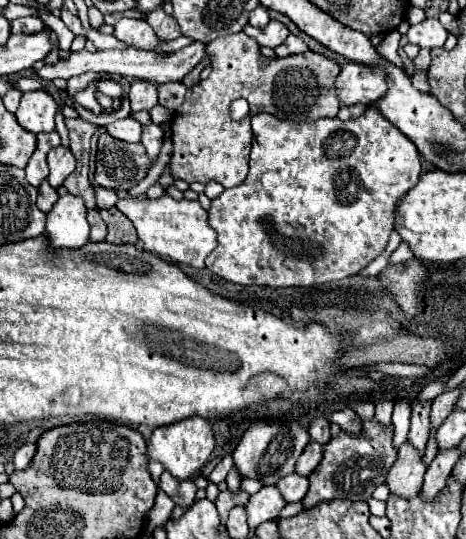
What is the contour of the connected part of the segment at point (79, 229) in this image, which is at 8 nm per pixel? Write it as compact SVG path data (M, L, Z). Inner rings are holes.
M64 195L48 213L46 237L54 247L80 247L88 241L88 221L84 199L78 195Z

